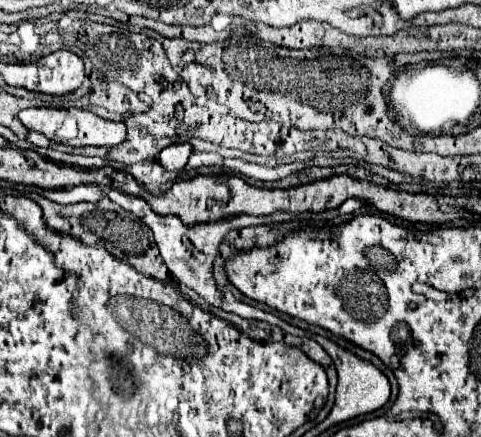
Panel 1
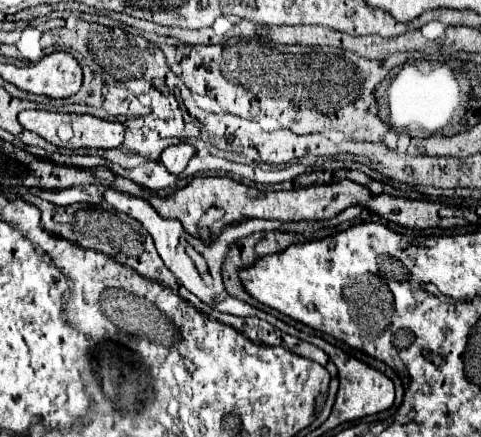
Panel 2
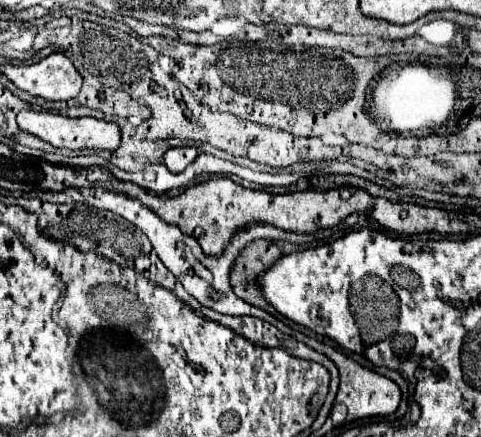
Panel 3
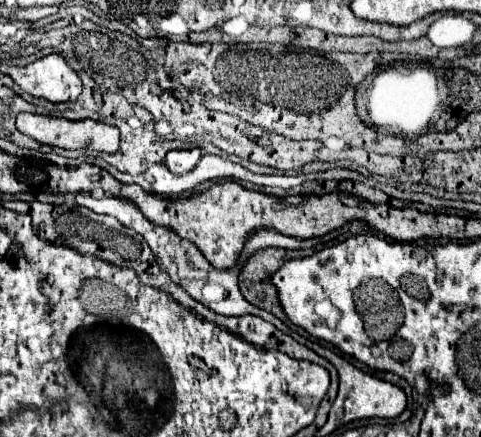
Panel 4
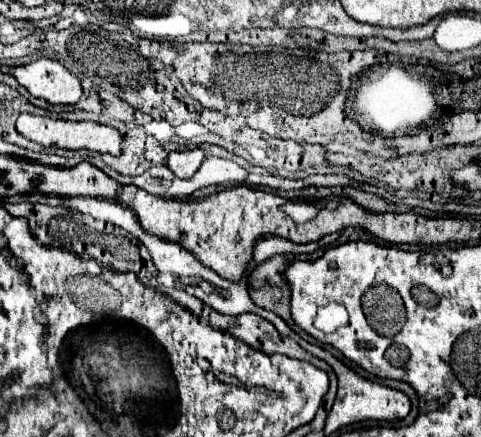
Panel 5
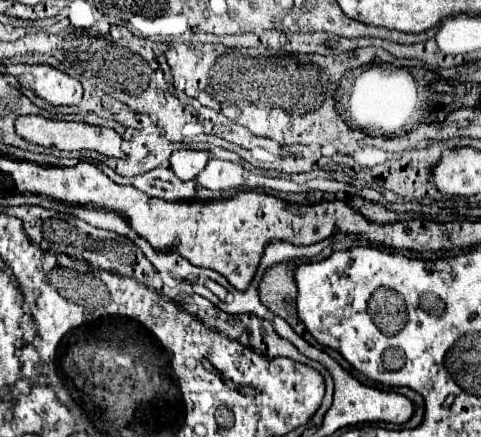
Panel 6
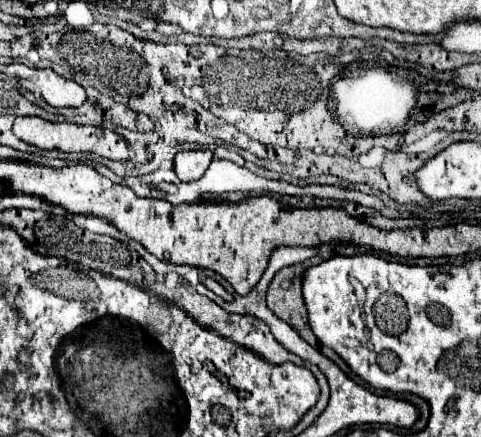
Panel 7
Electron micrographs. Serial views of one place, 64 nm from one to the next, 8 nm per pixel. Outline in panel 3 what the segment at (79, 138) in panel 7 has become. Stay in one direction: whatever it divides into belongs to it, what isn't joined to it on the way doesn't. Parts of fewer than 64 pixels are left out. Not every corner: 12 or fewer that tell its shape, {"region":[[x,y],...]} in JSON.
{"region":[[22,110],[18,126],[56,148],[120,146],[120,126]]}

